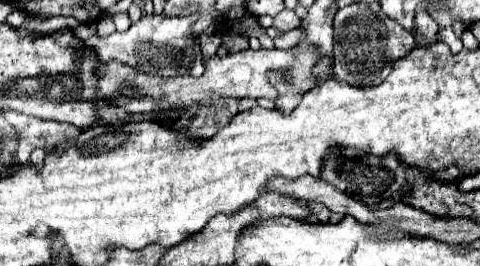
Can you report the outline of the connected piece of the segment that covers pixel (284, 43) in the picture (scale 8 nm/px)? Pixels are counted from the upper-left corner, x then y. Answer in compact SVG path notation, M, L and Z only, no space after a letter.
M298 28L282 33L273 40L274 47L279 50L287 50L293 48L295 45L297 45L302 35L302 30Z

